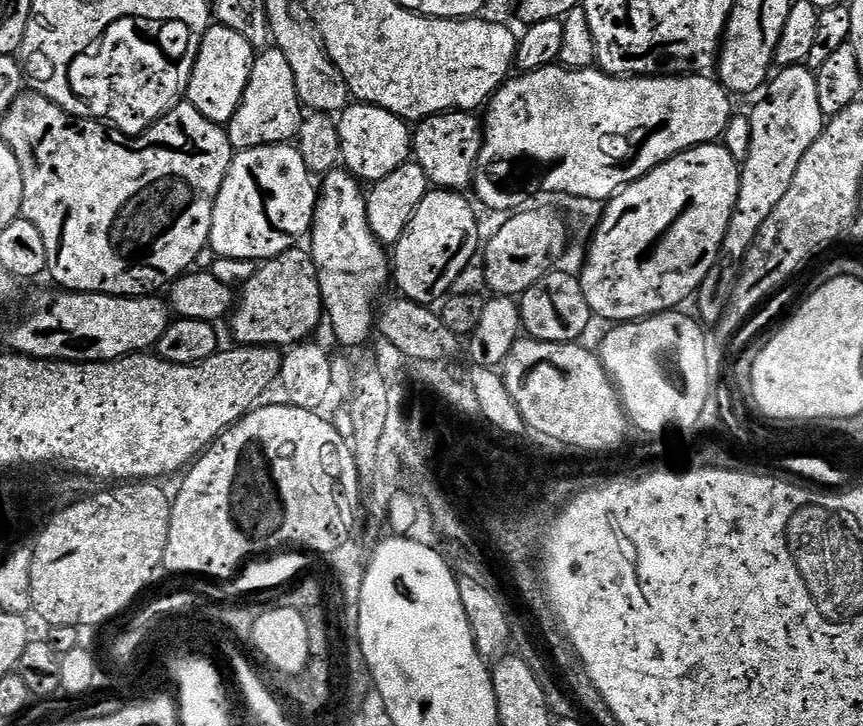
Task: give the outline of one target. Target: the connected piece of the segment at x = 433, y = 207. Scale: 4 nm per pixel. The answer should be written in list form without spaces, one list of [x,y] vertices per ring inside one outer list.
[[[430,190],[422,198],[418,210],[414,210],[414,218],[410,218],[410,226],[398,238],[394,245],[395,254],[391,257],[390,268],[394,273],[394,284],[400,287],[398,290],[401,297],[407,297],[414,303],[427,306],[435,305],[443,301],[452,292],[454,282],[462,270],[481,251],[482,236],[480,240],[480,224],[476,221],[476,212],[472,209],[470,201],[456,190]]]

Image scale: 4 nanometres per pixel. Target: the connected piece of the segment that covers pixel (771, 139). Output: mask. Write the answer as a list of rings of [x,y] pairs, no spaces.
[[[808,67],[779,69],[771,77],[767,92],[768,97],[758,101],[756,109],[750,112],[750,154],[746,154],[742,162],[738,202],[732,211],[722,249],[723,255],[735,262],[743,261],[758,230],[762,230],[762,222],[770,218],[774,206],[778,206],[786,190],[790,190],[790,182],[794,182],[794,174],[798,174],[798,162],[802,162],[806,150],[814,146],[826,123],[822,106],[818,106],[816,73]]]

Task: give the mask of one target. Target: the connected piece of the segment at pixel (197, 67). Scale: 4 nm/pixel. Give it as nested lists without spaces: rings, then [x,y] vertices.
[[[217,23],[209,27],[204,35],[198,58],[194,62],[192,77],[186,89],[187,103],[194,105],[210,122],[226,126],[234,118],[234,110],[242,102],[246,90],[248,72],[252,69],[252,60],[248,56],[249,41],[241,38],[232,28]]]

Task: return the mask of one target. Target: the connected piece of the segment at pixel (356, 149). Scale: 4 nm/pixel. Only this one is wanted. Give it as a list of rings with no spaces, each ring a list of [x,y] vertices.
[[[363,102],[349,103],[338,116],[340,159],[343,167],[360,182],[375,182],[394,174],[398,166],[409,163],[412,137],[409,125],[390,110]]]

